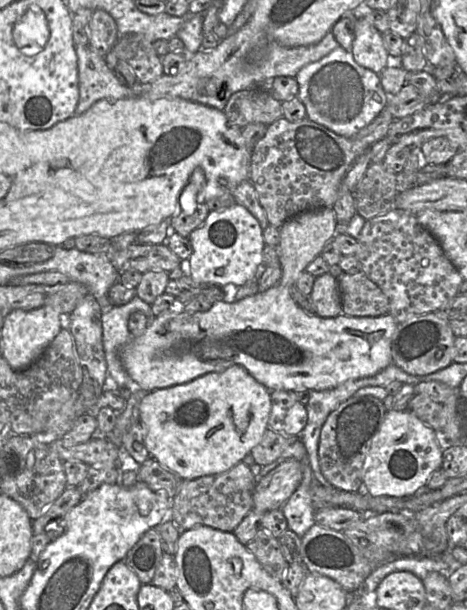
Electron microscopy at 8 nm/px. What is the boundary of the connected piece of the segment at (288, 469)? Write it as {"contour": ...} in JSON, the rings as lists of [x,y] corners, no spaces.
{"contour":[[[289,458],[257,480],[253,492],[253,508],[267,512],[280,509],[302,480],[298,460]]]}

